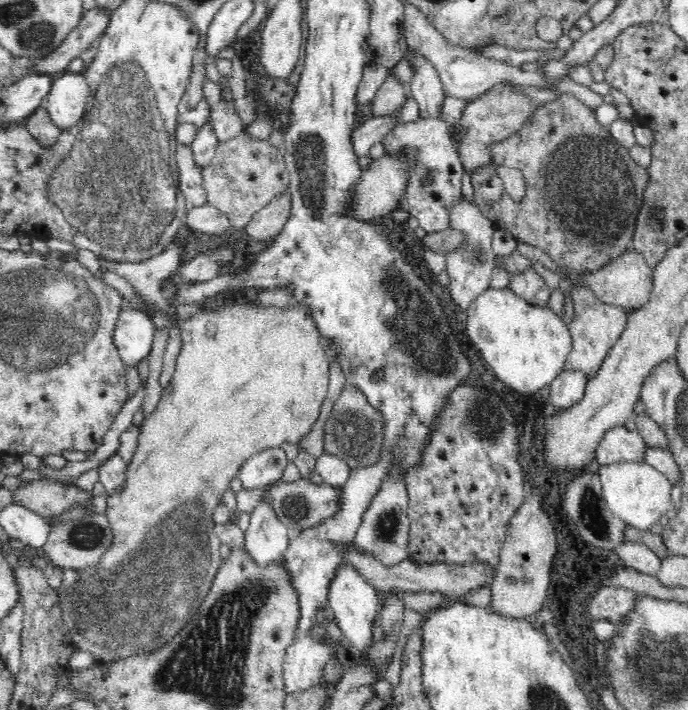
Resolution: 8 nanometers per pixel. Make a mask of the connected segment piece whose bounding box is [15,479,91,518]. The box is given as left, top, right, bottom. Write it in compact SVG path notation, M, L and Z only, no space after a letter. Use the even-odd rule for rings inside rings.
M45 479L35 482L26 482L17 492L16 503L29 509L40 512L46 518L52 515L61 514L64 510L70 508L74 502L86 502L91 495L84 495L78 491L76 486L72 489L62 489L58 484L52 484L50 480Z

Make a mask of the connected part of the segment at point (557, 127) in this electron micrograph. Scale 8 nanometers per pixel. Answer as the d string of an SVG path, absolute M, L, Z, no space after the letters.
M564 94L560 95L557 100L544 104L542 110L538 112L538 117L534 120L534 125L526 128L518 135L512 136L512 138L508 138L508 140L494 146L494 159L496 159L496 166L504 166L521 172L523 195L519 199L514 199L504 188L503 180L500 178L500 175L498 175L496 166L490 166L490 168L480 170L478 174L474 174L471 177L474 186L475 202L477 208L482 211L490 221L502 229L508 230L517 241L537 247L538 250L542 250L550 255L550 258L552 258L554 262L560 263L562 266L567 266L570 270L588 272L598 270L601 266L608 264L612 257L623 254L631 247L632 232L634 232L634 218L636 218L636 214L638 214L639 206L642 206L640 196L647 179L646 169L636 164L627 156L627 149L618 146L618 144L608 136L606 127L602 127L596 120L594 109L586 106L576 97Z

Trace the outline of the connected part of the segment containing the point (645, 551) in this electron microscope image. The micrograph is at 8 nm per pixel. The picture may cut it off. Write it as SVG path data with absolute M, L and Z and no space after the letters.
M626 541L615 549L624 564L646 576L657 577L661 568L661 560L650 550L650 546L642 542Z

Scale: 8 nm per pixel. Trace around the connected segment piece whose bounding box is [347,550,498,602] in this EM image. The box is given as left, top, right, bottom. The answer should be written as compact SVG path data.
M351 550L348 553L350 556L347 560L352 561L362 571L366 580L376 589L396 593L427 592L428 594L437 594L449 602L459 602L463 600L464 596L482 592L486 586L490 586L494 582L496 570L498 570L497 564L490 559L455 563L450 561L416 562L416 560L406 558L393 565L383 565L367 554L357 556Z

